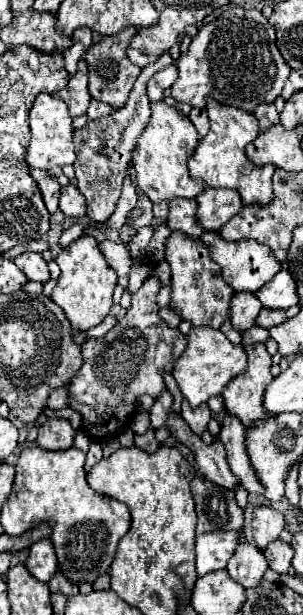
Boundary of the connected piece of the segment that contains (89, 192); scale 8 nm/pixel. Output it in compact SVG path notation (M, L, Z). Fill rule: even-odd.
M164 52L154 64L148 64L138 80L134 82L134 88L130 92L128 104L122 110L112 112L110 116L98 118L94 122L88 122L82 130L74 132L74 148L76 148L76 162L72 164L76 170L78 190L86 198L86 216L90 220L108 220L110 214L116 208L116 200L122 190L122 180L126 174L126 166L132 160L132 150L136 146L136 138L142 134L150 120L150 100L146 96L146 84L158 70L170 66L174 60L170 52Z

